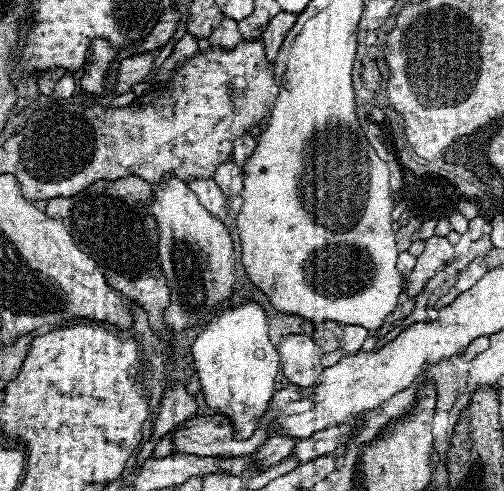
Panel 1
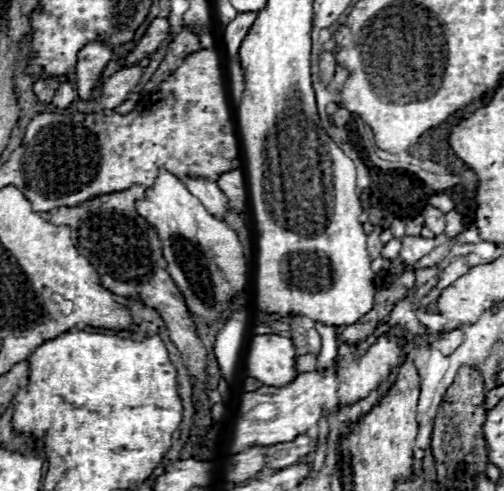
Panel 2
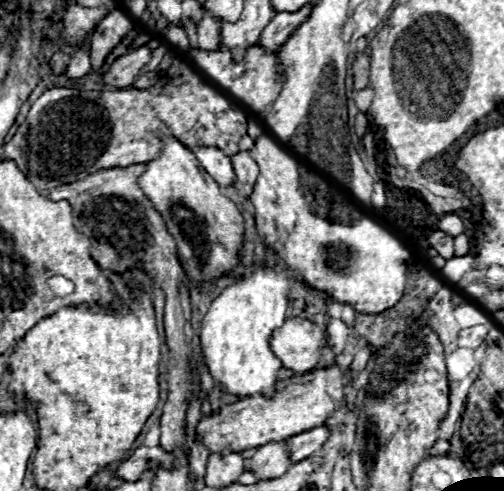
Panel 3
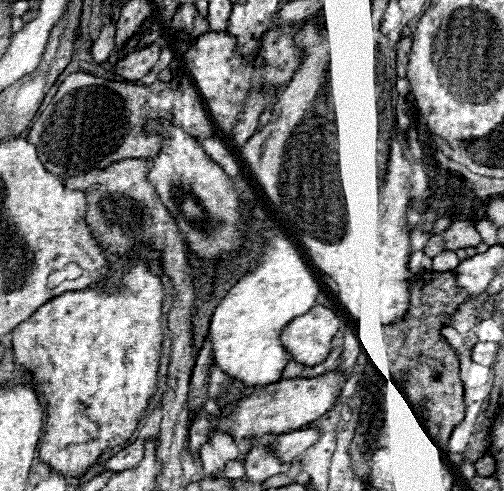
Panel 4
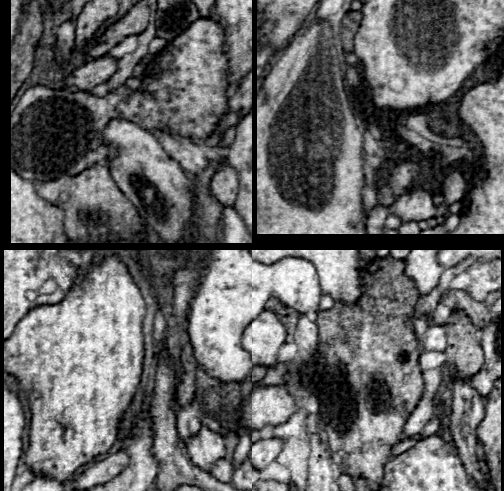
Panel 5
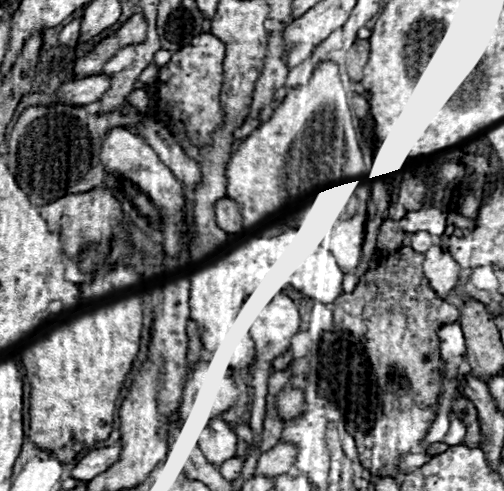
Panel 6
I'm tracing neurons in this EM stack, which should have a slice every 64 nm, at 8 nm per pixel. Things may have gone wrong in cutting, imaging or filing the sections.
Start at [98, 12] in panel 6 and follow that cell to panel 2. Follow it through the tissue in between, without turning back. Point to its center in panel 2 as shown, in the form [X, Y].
[93, 58]

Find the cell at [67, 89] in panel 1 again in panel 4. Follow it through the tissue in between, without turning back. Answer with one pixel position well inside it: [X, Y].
[103, 49]

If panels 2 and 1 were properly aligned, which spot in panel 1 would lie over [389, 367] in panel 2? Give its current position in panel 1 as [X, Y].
[408, 369]

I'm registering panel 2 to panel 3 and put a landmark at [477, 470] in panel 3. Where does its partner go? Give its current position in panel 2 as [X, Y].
[454, 475]

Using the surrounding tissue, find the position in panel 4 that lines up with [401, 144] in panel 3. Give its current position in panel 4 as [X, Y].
[445, 130]

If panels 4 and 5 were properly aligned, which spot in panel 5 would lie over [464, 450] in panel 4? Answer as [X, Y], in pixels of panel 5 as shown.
[426, 434]

